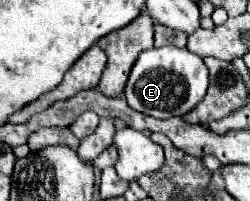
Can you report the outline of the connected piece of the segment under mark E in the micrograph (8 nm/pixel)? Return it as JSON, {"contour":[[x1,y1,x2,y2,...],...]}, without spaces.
{"contour":[[165,45,159,49,153,47,137,57,129,81,125,85,125,99,131,109,157,119,185,115,205,97,209,83,207,77,209,75,203,59,193,55,191,51,173,45]]}

